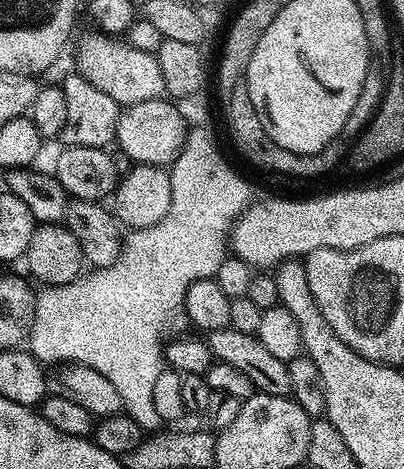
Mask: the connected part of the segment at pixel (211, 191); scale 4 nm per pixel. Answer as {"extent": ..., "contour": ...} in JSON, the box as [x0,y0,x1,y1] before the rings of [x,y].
{"extent":[27,131,250,432],"contour":[[[198,131],[193,134],[189,140],[189,145],[186,146],[184,157],[176,157],[171,163],[171,208],[167,212],[167,216],[163,216],[163,220],[159,220],[154,226],[148,226],[142,230],[130,229],[124,235],[121,243],[121,255],[115,260],[115,264],[104,268],[94,269],[93,274],[86,273],[84,276],[76,278],[73,282],[68,282],[62,286],[47,286],[44,287],[36,295],[37,303],[35,304],[35,312],[33,313],[33,327],[29,330],[27,339],[28,349],[33,355],[38,358],[43,364],[49,362],[59,362],[58,364],[81,363],[95,368],[96,372],[101,372],[103,376],[111,380],[115,386],[119,396],[124,413],[135,420],[135,424],[139,424],[142,431],[157,432],[162,429],[163,423],[159,412],[155,412],[155,399],[153,392],[155,389],[155,380],[159,380],[163,369],[163,341],[161,342],[161,321],[165,318],[165,313],[168,310],[184,307],[185,297],[187,296],[187,288],[191,288],[191,284],[195,284],[201,278],[213,278],[216,275],[217,269],[221,261],[227,257],[225,250],[225,241],[230,241],[231,231],[234,229],[238,218],[245,212],[250,205],[249,186],[245,183],[245,178],[241,174],[236,174],[233,171],[233,166],[227,159],[221,155],[221,150],[217,147],[218,139],[215,134],[206,134],[204,131]]]}

